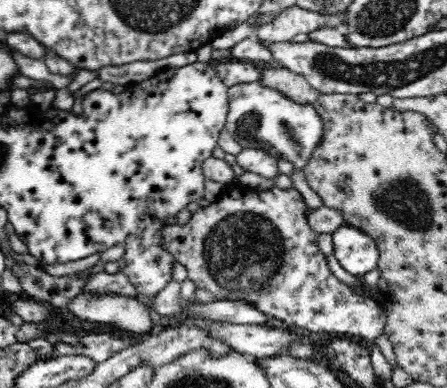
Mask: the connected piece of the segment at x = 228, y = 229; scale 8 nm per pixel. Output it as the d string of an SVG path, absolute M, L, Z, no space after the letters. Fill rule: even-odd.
M241 183L220 186L208 206L199 208L181 223L166 225L160 231L161 248L184 265L195 286L211 292L214 300L227 296L247 296L242 301L253 305L281 326L295 325L312 333L329 333L350 337L362 344L375 343L384 334L386 312L379 300L361 296L359 291L341 282L329 267L329 262L317 247L318 234L308 224L306 204L296 190L274 187L263 192L251 192Z

